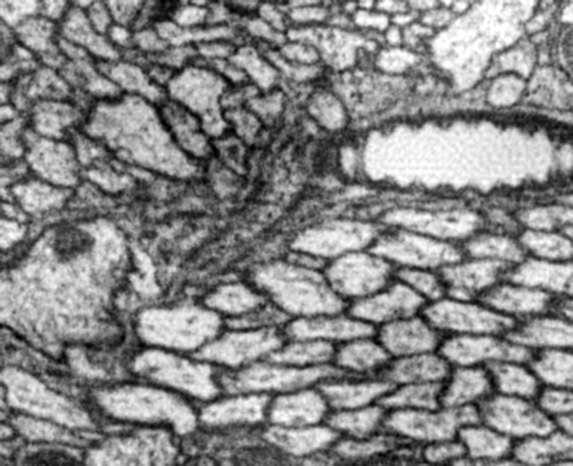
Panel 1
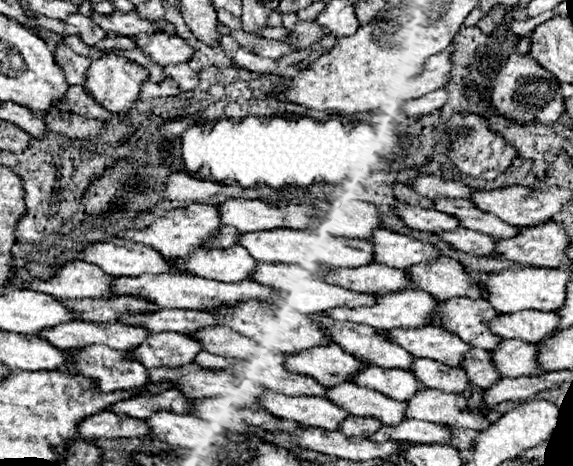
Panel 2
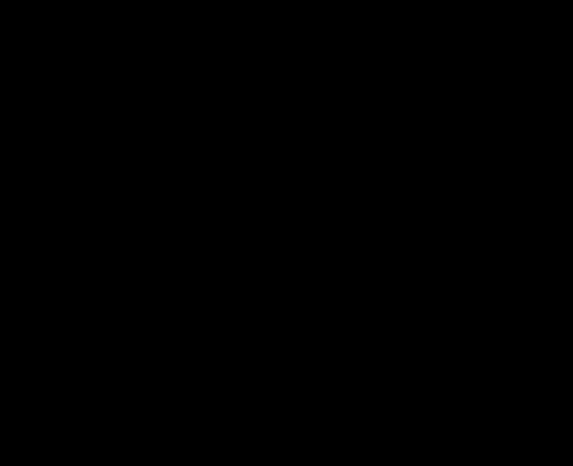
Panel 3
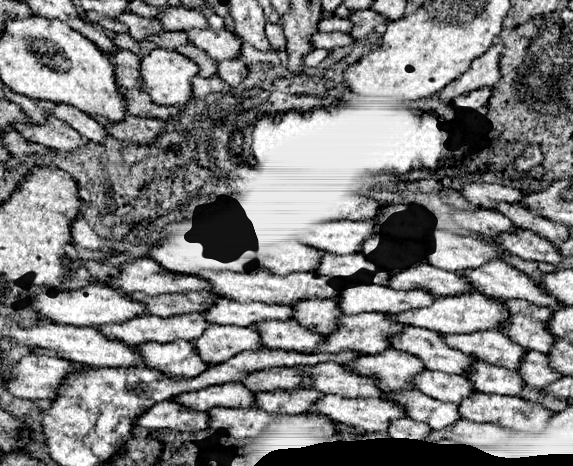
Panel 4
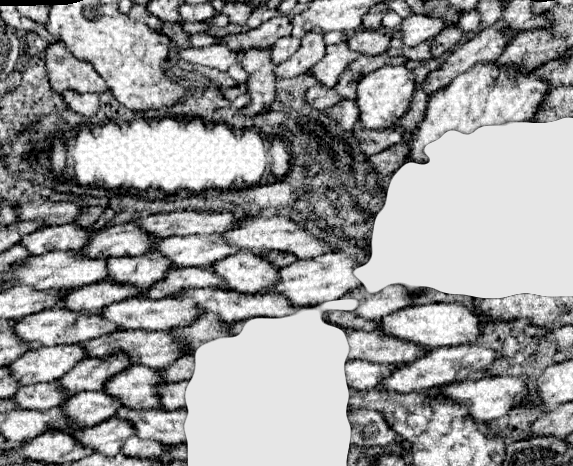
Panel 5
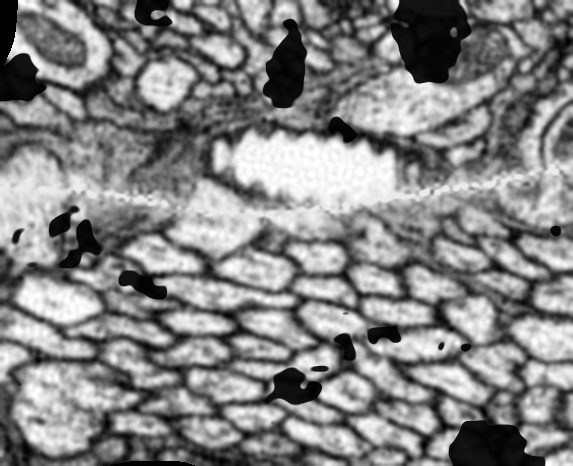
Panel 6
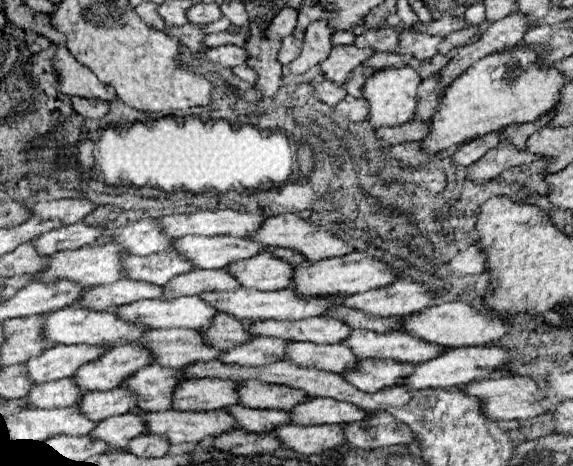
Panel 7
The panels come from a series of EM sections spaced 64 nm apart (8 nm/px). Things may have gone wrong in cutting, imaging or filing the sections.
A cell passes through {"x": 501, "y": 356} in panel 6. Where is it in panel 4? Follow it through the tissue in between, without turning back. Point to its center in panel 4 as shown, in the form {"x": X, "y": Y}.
{"x": 527, "y": 326}

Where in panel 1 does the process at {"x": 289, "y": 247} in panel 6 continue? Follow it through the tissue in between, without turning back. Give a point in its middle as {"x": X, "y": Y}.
{"x": 404, "y": 249}

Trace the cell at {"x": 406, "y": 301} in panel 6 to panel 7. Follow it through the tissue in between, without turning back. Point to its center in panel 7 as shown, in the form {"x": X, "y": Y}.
{"x": 111, "y": 297}

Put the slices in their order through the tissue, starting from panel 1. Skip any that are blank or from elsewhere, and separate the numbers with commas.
1, 5, 7, 4, 2, 6

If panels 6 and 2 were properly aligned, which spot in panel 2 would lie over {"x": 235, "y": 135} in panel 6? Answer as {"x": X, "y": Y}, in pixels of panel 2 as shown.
{"x": 179, "y": 128}

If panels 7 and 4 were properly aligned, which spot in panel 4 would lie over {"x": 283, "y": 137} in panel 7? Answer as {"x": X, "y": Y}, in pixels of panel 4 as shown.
{"x": 285, "y": 121}

